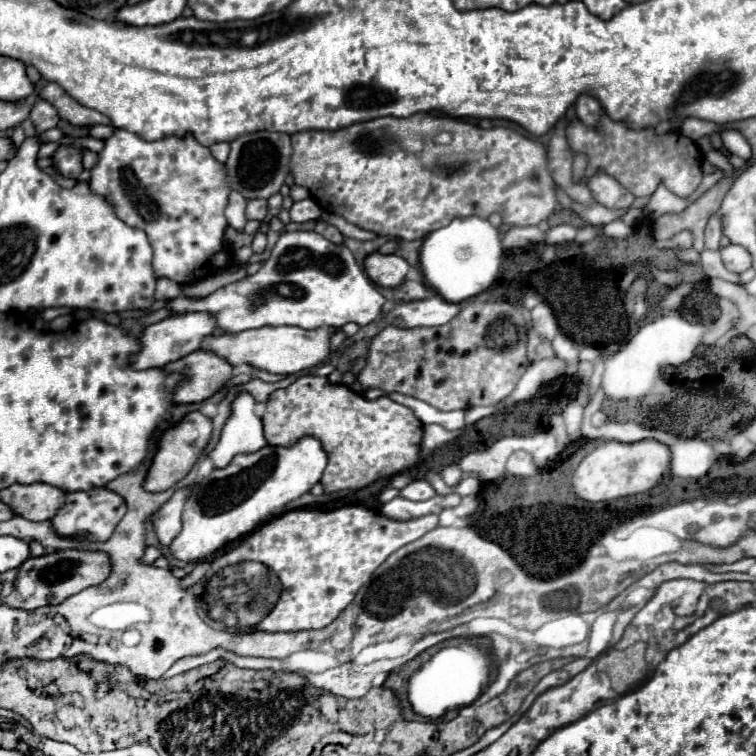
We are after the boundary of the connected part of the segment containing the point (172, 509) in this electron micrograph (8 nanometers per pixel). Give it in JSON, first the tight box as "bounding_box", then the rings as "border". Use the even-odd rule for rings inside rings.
{"bounding_box":[155,488,191,546],"border":[[[181,488],[177,490],[171,500],[167,500],[161,510],[155,514],[155,530],[157,536],[161,540],[163,546],[169,546],[173,542],[173,538],[179,534],[181,530],[181,510],[185,506],[187,494],[191,494],[191,488]]]}

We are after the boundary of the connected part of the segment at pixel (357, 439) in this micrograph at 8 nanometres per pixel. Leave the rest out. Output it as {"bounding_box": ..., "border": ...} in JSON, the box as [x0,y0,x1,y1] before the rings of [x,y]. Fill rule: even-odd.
{"bounding_box":[263,376,423,494],"border":[[[301,376],[291,386],[275,390],[275,394],[271,394],[267,402],[263,428],[265,438],[271,446],[291,446],[303,436],[313,436],[323,442],[323,450],[327,452],[329,462],[323,470],[319,484],[323,486],[325,494],[333,494],[339,490],[361,490],[375,480],[389,478],[397,472],[411,468],[419,458],[419,446],[423,436],[423,422],[413,414],[411,408],[393,402],[389,396],[367,400],[345,384],[329,384],[323,376]]]}

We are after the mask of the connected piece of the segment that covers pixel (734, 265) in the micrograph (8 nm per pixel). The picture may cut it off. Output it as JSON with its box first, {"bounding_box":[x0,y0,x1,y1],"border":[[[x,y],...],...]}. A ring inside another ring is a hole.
{"bounding_box":[721,244,751,274],"border":[[[729,244],[729,246],[721,248],[721,256],[723,256],[723,262],[725,262],[727,270],[731,270],[731,272],[741,274],[747,268],[751,268],[751,254],[747,250],[743,250],[743,246]]]}

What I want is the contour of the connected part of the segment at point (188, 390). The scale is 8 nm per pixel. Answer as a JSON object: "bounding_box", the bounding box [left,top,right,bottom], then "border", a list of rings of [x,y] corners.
{"bounding_box":[165,348,233,404],"border":[[[203,348],[167,364],[165,372],[179,372],[185,376],[185,382],[173,396],[177,404],[203,402],[223,390],[223,386],[233,378],[233,366],[225,358]]]}

